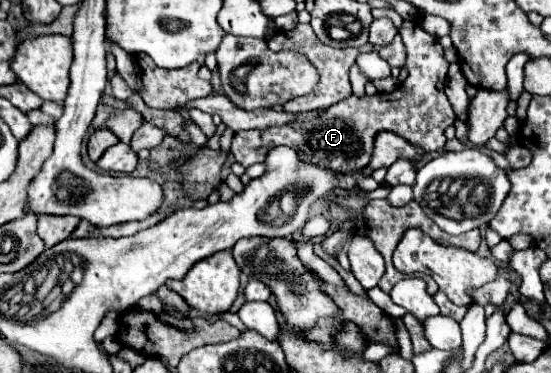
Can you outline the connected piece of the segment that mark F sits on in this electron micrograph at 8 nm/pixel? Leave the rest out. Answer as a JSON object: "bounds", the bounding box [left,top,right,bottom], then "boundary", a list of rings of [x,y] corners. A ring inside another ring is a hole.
{"bounds":[231,20,455,172],"boundary":[[[405,20],[399,28],[399,36],[407,48],[405,68],[409,74],[395,92],[375,94],[365,98],[347,98],[327,108],[315,122],[291,124],[291,126],[273,126],[265,130],[245,130],[237,132],[231,142],[231,154],[245,168],[263,162],[269,148],[285,144],[291,146],[303,156],[305,162],[315,162],[333,170],[349,172],[353,168],[367,166],[373,150],[373,138],[379,130],[397,132],[411,146],[421,148],[423,152],[439,152],[445,148],[445,128],[453,125],[455,113],[445,96],[445,78],[449,62],[443,56],[443,46],[431,34],[427,34],[417,22]]]}

